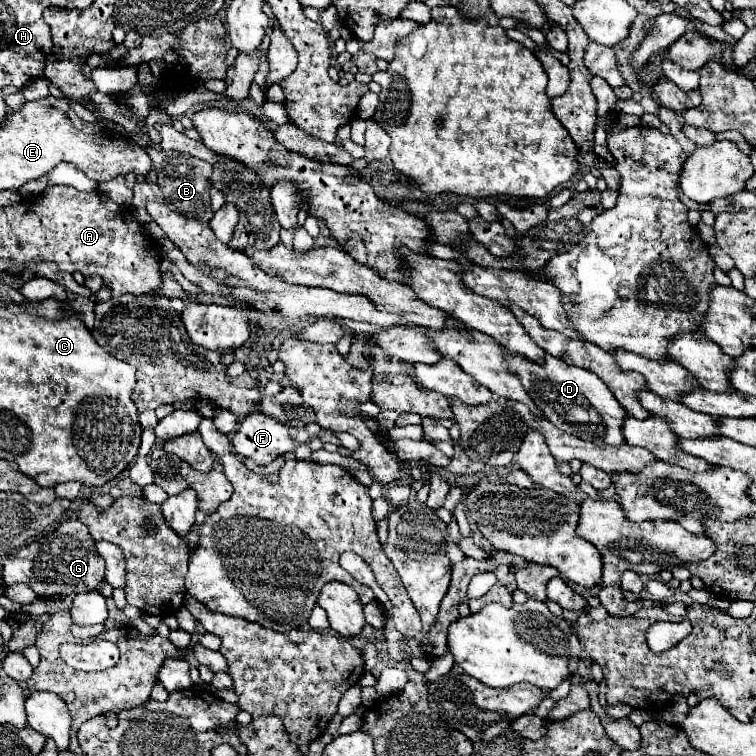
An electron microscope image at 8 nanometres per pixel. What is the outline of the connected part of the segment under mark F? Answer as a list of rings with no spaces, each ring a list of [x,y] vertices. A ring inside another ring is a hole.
[[[251,412],[231,438],[237,454],[255,460],[257,464],[269,464],[277,456],[295,450],[289,430],[275,418],[263,412]]]

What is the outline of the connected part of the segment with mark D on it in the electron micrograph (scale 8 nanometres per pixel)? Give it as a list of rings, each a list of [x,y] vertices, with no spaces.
[[[507,354],[507,362],[509,362],[509,368],[515,374],[519,374],[519,380],[523,382],[527,394],[533,398],[533,402],[543,412],[543,416],[549,422],[553,422],[559,430],[579,436],[583,440],[595,442],[599,446],[625,444],[621,426],[627,412],[597,374],[585,368],[569,366],[549,354],[545,354],[545,362],[541,366],[513,354]]]

